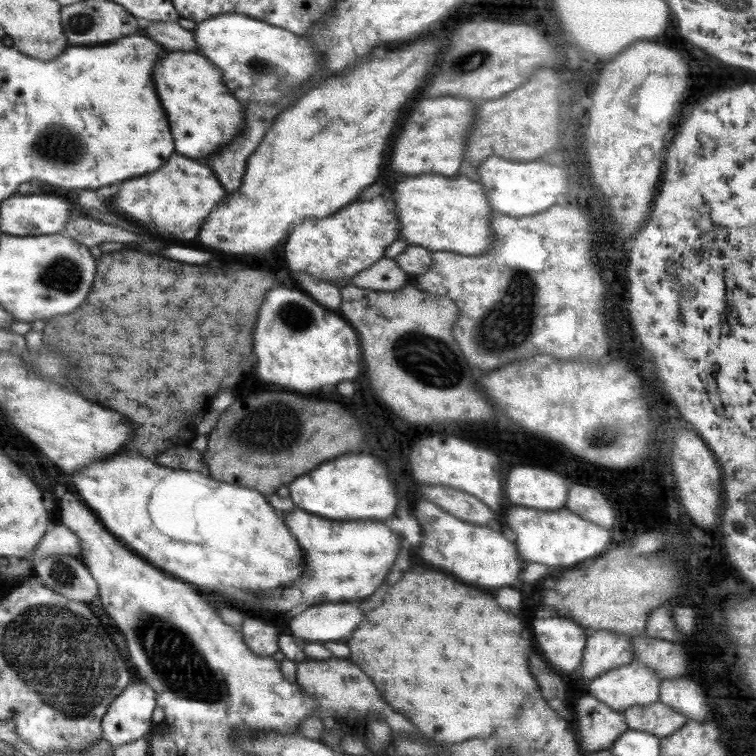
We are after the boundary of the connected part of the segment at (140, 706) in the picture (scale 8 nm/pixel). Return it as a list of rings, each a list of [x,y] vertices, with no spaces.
[[[140,680],[138,684],[130,684],[109,704],[100,726],[102,738],[106,739],[111,746],[122,747],[124,744],[133,743],[136,740],[147,737],[153,730],[152,711],[157,704],[157,691]]]

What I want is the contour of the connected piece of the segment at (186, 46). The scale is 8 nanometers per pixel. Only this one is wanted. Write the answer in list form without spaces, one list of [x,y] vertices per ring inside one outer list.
[[[137,18],[140,22],[138,32],[146,32],[155,41],[164,46],[166,51],[192,52],[197,50],[193,31],[182,28],[178,23],[148,22],[149,20]]]

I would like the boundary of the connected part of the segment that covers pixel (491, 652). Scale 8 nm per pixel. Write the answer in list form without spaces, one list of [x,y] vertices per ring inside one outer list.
[[[412,566],[402,572],[400,582],[388,590],[384,604],[370,612],[370,620],[354,632],[354,640],[348,640],[348,646],[352,650],[350,660],[362,664],[374,676],[374,684],[382,688],[394,710],[410,716],[426,736],[456,744],[488,736],[492,726],[498,728],[504,720],[516,716],[522,700],[542,696],[528,670],[528,646],[520,632],[522,622],[502,610],[492,594],[460,584],[444,574]]]

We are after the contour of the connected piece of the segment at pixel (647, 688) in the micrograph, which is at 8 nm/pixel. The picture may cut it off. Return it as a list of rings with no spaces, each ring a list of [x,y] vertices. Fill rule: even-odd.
[[[633,661],[606,672],[589,684],[588,694],[616,712],[659,701],[661,679],[649,665]]]

